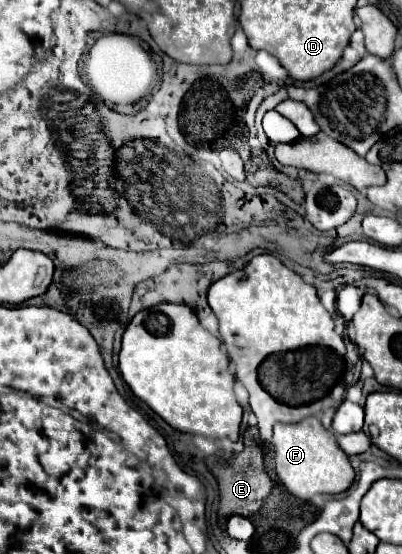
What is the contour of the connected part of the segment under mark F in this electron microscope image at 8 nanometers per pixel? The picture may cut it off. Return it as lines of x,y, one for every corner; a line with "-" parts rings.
307,417
299,423
275,423
273,439
275,469
287,491
299,499
311,499
319,493
343,493
351,487
355,471
335,441
335,435
321,425
317,417

